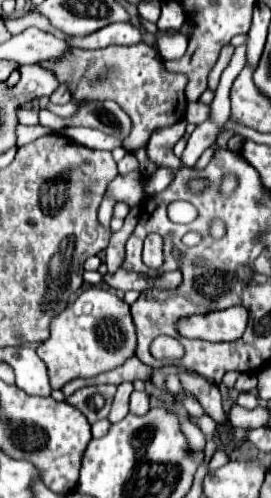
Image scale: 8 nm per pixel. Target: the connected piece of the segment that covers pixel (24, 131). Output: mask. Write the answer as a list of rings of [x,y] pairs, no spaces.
[[[18,125],[16,129],[17,134],[17,146],[21,147],[38,137],[47,135],[52,133],[52,131],[44,126],[38,125],[32,125],[32,126],[24,126],[24,125]]]

